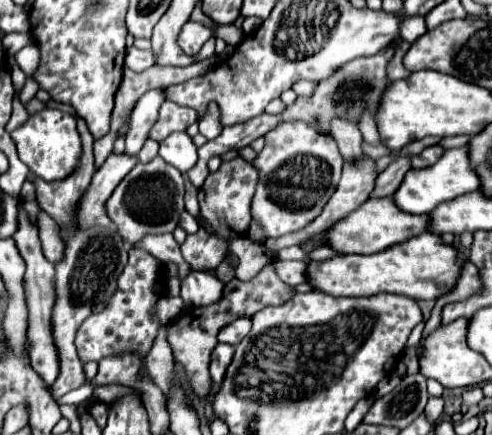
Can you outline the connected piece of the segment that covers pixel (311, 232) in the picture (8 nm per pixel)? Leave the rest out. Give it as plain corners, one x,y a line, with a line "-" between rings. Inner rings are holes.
365,155
365,157
357,159
357,161
345,161
345,163
343,163
343,175
341,175
339,187
337,187
337,191
333,193
333,197
329,199
329,203
325,205
323,213
321,213
311,225
307,225
305,229
301,229
299,233
289,233
289,235
281,236
279,239
267,239
265,246
269,248
272,253
287,248
289,245
301,245
301,243
307,241
307,239
315,239
315,237
321,235
325,229
329,229
335,221
343,219
343,215
351,213
351,211
357,209
365,199
369,199
371,189
375,187
375,177
377,177
377,161
375,161
375,159
371,159
371,157

